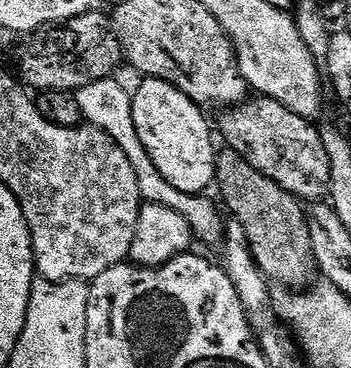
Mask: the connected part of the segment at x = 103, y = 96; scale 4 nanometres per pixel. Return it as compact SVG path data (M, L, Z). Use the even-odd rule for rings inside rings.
M104 78L95 84L87 84L83 89L76 91L79 100L79 108L83 108L83 119L88 125L99 128L111 136L123 148L127 160L131 160L131 168L135 168L135 176L139 180L139 192L146 203L154 202L163 204L172 210L180 209L181 215L187 220L187 224L193 230L193 237L200 242L218 242L223 238L223 221L221 222L222 211L218 203L212 202L209 196L193 196L186 200L187 195L179 192L167 180L161 178L159 168L147 156L143 148L143 140L139 140L139 132L135 132L135 116L133 115L133 100L130 91L124 90L113 78ZM180 202L185 202L181 204ZM217 206L218 210L217 211Z

